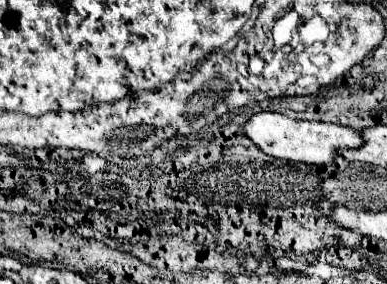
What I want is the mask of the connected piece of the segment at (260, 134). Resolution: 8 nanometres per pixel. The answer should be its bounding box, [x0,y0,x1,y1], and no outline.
[241,113,363,165]

